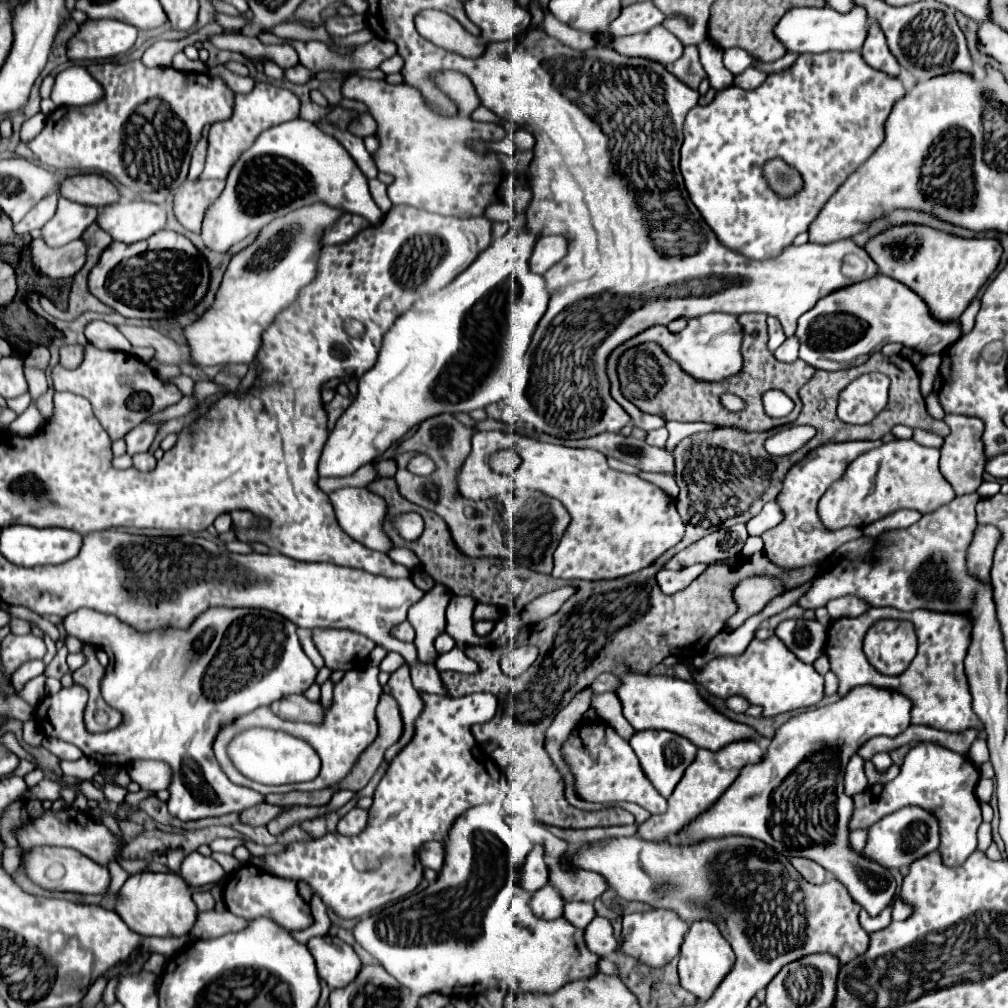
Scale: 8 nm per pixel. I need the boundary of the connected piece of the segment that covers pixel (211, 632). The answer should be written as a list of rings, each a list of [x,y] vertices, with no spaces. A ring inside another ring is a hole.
[[[210,608],[208,612],[196,618],[196,624],[188,632],[136,632],[128,624],[120,622],[116,616],[100,614],[96,610],[76,610],[64,618],[64,628],[68,634],[78,640],[92,640],[94,646],[100,646],[108,658],[112,650],[112,674],[106,672],[102,680],[102,698],[108,706],[116,708],[122,714],[118,728],[104,734],[90,734],[84,728],[82,712],[88,700],[88,690],[80,684],[62,688],[54,696],[46,696],[36,708],[36,718],[46,736],[58,738],[78,746],[88,758],[94,756],[116,756],[122,760],[98,760],[102,766],[126,766],[134,760],[160,760],[166,762],[172,770],[172,780],[168,786],[168,810],[178,820],[200,820],[210,816],[224,816],[230,812],[244,812],[256,804],[264,802],[264,796],[232,784],[226,774],[220,770],[212,742],[220,726],[232,722],[234,718],[256,710],[258,706],[268,706],[288,692],[304,692],[318,674],[318,668],[304,654],[298,636],[296,624],[286,620],[280,614],[270,610],[252,610],[252,608]]]

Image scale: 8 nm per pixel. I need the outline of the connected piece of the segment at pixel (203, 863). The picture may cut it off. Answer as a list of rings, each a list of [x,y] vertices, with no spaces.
[[[192,852],[184,858],[182,866],[180,866],[180,872],[182,880],[192,886],[192,888],[198,888],[198,886],[204,886],[204,884],[214,884],[214,882],[220,882],[224,878],[224,868],[208,858],[208,856],[202,856],[198,852]]]

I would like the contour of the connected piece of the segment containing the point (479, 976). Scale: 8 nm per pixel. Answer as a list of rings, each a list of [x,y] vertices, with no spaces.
[[[482,804],[482,806],[470,808],[464,816],[460,816],[460,820],[456,820],[456,824],[452,826],[452,836],[448,836],[448,840],[444,844],[448,844],[448,860],[444,862],[444,868],[442,868],[438,880],[426,888],[426,894],[424,894],[424,890],[416,892],[416,894],[412,894],[412,896],[408,896],[408,898],[384,908],[382,912],[360,920],[352,930],[356,942],[364,950],[368,950],[384,966],[384,970],[388,974],[392,974],[402,986],[406,986],[418,998],[424,996],[424,994],[432,994],[432,992],[438,992],[438,994],[444,994],[444,996],[472,996],[472,998],[476,998],[478,994],[482,994],[488,988],[500,988],[500,990],[506,990],[506,992],[512,992],[512,994],[552,994],[552,992],[560,990],[568,982],[586,980],[586,978],[592,978],[592,976],[598,974],[600,956],[596,956],[592,950],[588,950],[586,940],[584,940],[584,930],[572,926],[564,918],[548,922],[548,920],[542,920],[542,918],[534,916],[534,912],[530,910],[530,904],[528,904],[530,896],[520,886],[510,882],[510,874],[514,870],[522,868],[522,864],[526,862],[526,856],[530,854],[534,844],[530,844],[528,838],[522,838],[522,836],[514,834],[508,828],[508,824],[504,822],[504,812],[502,812],[500,806]]]

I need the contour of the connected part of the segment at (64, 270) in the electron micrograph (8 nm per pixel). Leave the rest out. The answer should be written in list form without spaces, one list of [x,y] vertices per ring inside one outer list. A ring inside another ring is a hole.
[[[32,240],[34,266],[50,278],[74,276],[86,262],[86,242],[72,240],[62,248],[48,248],[44,240]]]

